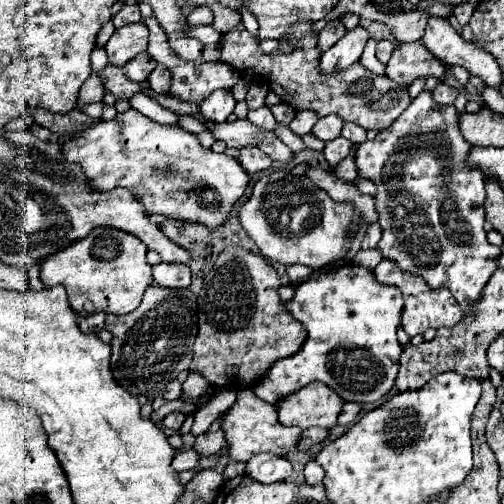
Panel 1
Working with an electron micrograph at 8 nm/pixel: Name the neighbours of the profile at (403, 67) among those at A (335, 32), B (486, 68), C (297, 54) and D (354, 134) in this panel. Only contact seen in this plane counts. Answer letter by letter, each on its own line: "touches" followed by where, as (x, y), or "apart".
A: apart
B: touches (432, 54)
C: touches (396, 81)
D: apart

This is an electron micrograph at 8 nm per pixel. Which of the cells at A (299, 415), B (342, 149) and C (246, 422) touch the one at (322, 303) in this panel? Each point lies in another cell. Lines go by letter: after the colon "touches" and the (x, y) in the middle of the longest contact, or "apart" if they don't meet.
A: touches (311, 383)
B: apart
C: touches (262, 399)

